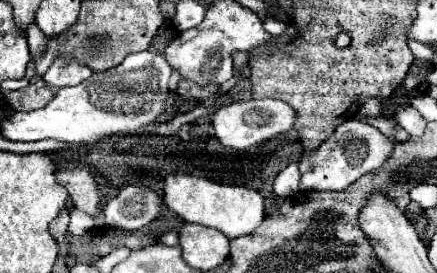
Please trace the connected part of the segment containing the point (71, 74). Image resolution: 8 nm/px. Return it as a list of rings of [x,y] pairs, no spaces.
[[[58,55],[42,79],[48,83],[48,87],[60,89],[60,87],[78,85],[84,79],[88,79],[92,73],[94,71],[88,65],[82,65],[78,59],[68,55]]]

